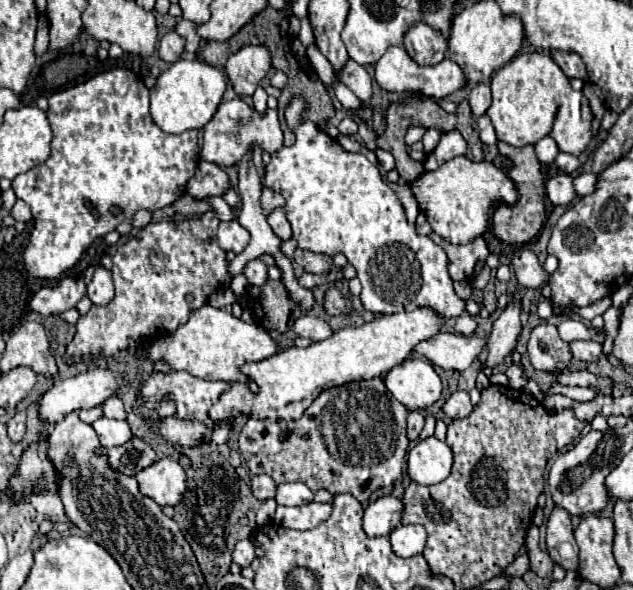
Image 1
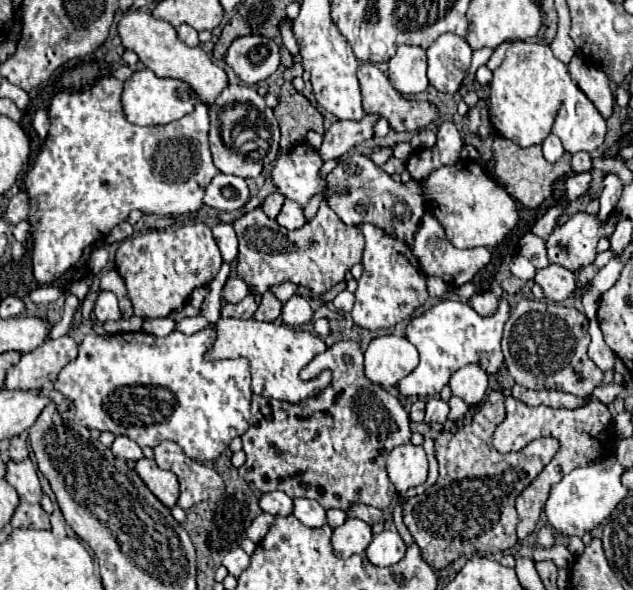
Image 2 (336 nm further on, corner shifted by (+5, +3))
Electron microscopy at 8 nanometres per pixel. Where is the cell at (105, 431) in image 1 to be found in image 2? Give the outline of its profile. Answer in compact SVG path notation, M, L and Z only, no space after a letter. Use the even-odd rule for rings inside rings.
M117 437L117 439L113 441L111 451L113 451L113 455L115 455L117 459L123 459L123 461L129 461L129 459L139 461L139 459L143 457L141 447L139 447L135 441L131 441L129 437Z

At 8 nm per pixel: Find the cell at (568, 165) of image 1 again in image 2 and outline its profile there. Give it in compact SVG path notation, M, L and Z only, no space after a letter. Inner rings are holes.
M585 151L575 153L571 165L573 165L573 171L575 171L575 173L585 173L585 171L591 171L591 169L593 169L593 165L591 165L591 155L585 153Z

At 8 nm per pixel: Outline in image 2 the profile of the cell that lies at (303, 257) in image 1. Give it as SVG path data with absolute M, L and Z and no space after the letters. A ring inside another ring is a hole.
M321 201L317 215L307 221L307 225L295 231L287 231L277 221L269 219L261 211L261 207L241 215L233 223L233 229L239 239L237 277L247 283L249 295L261 295L269 287L279 285L283 281L303 285L311 289L313 295L323 295L339 281L343 281L353 265L361 263L361 253L365 247L361 229L345 225L325 201Z

